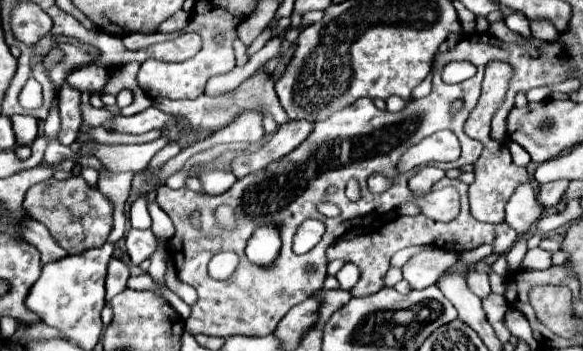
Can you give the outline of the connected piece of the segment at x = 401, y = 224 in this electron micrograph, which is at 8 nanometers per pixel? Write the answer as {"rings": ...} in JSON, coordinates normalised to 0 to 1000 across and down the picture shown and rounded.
{"rings":[[[760,507],[750,524],[763,524],[763,530],[780,530],[784,541],[791,541],[791,610],[774,627],[770,638],[756,638],[756,632],[743,632],[729,615],[684,615],[671,632],[664,632],[660,644],[647,650],[640,667],[619,667],[605,684],[578,684],[575,695],[564,701],[561,712],[561,746],[575,741],[575,735],[588,735],[595,746],[605,746],[616,758],[619,769],[619,798],[612,803],[612,815],[602,826],[605,843],[633,843],[643,838],[647,826],[657,821],[657,786],[667,769],[667,741],[671,729],[698,701],[708,695],[736,695],[746,707],[763,707],[763,712],[808,712],[818,707],[825,695],[842,695],[846,701],[846,724],[859,729],[866,718],[873,718],[873,707],[883,695],[883,684],[890,678],[890,667],[873,644],[873,638],[828,638],[822,627],[815,627],[804,604],[804,575],[801,575],[801,524],[791,513],[774,513],[774,507]]]}

